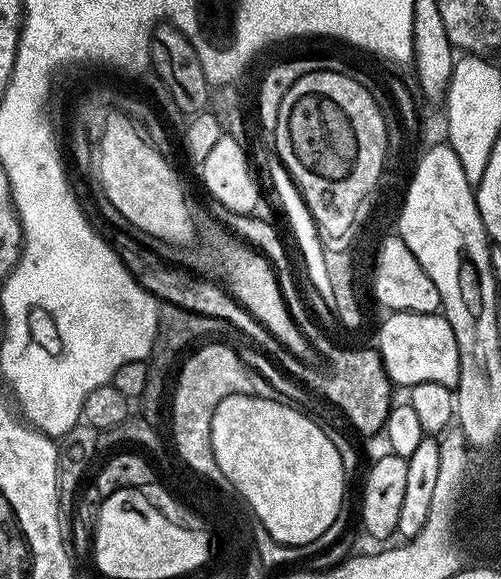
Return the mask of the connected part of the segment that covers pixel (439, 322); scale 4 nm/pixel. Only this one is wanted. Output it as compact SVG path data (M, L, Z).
M392 312L380 328L378 351L388 379L393 385L411 386L422 382L438 382L455 389L460 373L460 351L454 330L443 314L430 312Z

